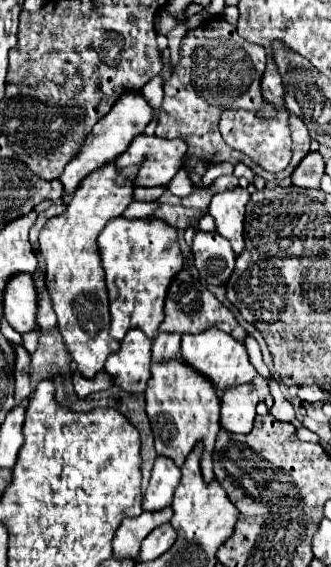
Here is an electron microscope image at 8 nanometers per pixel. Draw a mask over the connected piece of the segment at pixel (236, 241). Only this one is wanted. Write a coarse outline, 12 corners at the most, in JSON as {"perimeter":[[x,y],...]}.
{"perimeter":[[243,187],[213,195],[209,215],[235,255],[245,251]]}

